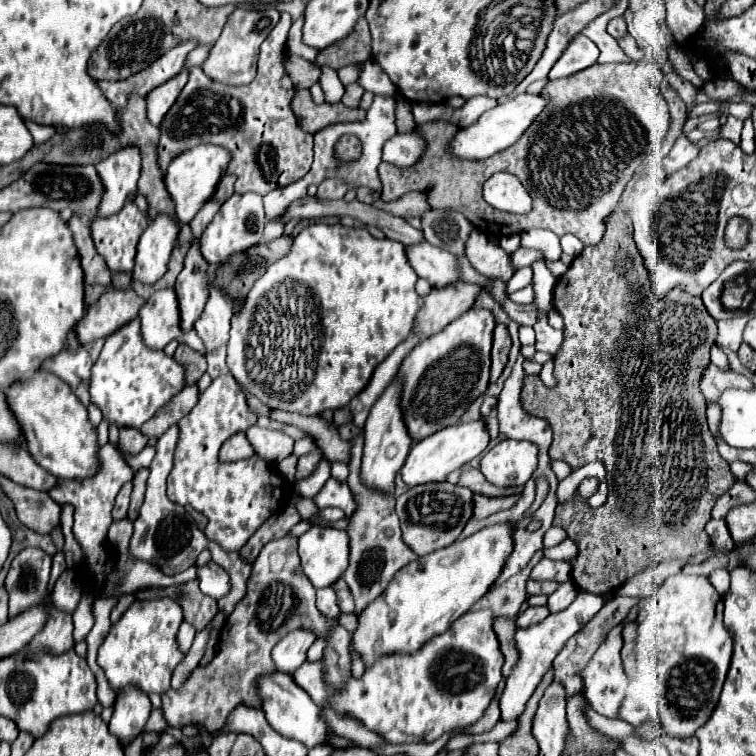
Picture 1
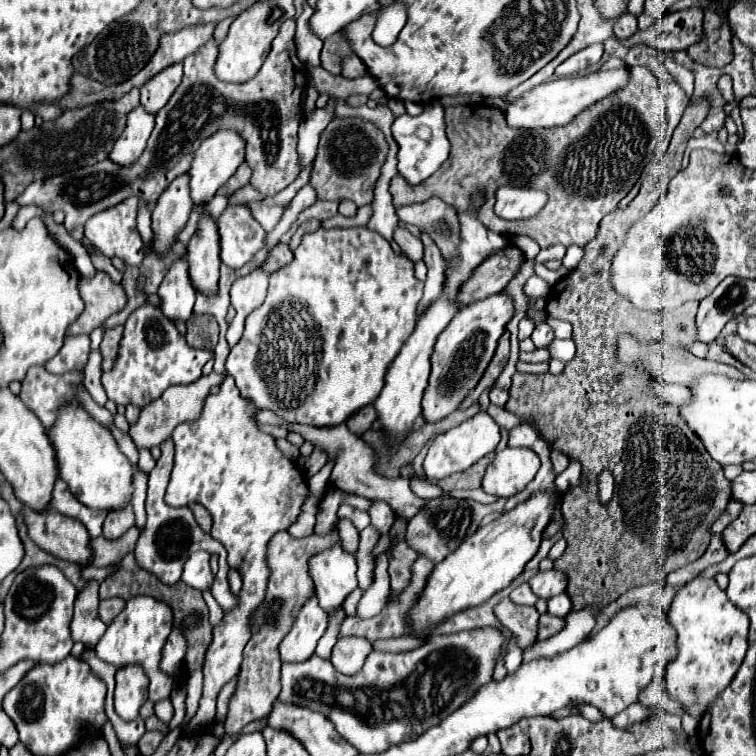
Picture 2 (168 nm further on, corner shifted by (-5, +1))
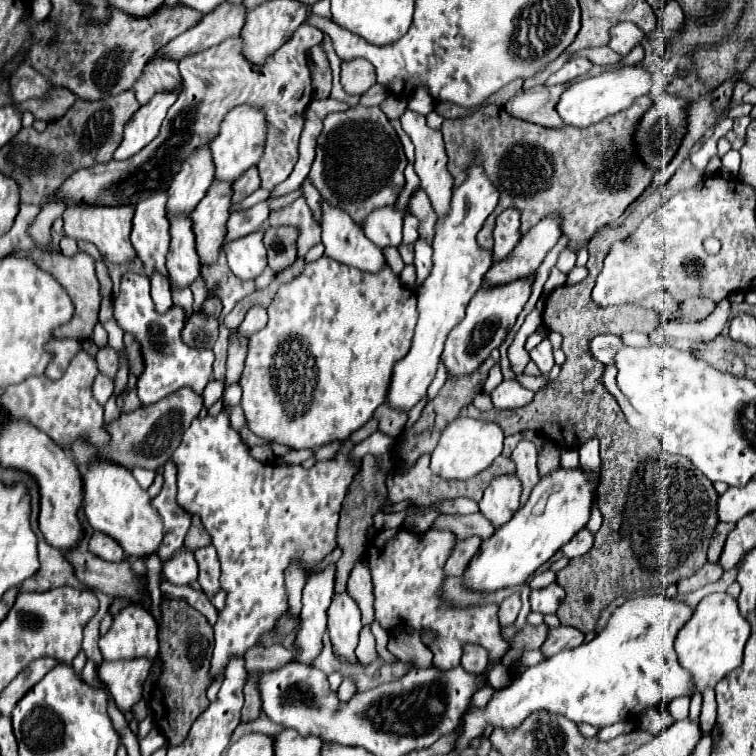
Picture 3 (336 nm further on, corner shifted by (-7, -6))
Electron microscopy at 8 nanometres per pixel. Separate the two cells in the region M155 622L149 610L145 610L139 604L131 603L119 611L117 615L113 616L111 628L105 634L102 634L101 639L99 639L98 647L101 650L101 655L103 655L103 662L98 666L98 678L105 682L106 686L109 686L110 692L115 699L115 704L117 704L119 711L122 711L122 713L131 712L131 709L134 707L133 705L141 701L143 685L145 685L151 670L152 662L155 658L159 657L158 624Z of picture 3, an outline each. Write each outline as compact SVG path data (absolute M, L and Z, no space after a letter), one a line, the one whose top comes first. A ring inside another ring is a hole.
M129 604L113 616L111 628L99 639L99 649L103 660L109 662L144 658L148 661L159 657L158 624L153 615L139 604Z
M144 658L100 663L98 678L109 686L119 711L131 712L133 705L141 701L151 667L152 662Z

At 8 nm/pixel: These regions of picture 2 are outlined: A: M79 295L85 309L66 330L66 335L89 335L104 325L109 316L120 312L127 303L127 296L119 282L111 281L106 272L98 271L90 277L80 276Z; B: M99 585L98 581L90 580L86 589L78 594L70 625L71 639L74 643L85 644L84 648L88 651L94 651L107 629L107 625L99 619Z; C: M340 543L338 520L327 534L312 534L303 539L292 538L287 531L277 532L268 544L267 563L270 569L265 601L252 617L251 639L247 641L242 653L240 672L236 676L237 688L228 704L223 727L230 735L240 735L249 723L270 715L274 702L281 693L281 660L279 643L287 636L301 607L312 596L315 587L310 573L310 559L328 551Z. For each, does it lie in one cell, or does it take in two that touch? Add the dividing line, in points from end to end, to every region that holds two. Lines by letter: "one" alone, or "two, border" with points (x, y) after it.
A: one
B: one
C: one

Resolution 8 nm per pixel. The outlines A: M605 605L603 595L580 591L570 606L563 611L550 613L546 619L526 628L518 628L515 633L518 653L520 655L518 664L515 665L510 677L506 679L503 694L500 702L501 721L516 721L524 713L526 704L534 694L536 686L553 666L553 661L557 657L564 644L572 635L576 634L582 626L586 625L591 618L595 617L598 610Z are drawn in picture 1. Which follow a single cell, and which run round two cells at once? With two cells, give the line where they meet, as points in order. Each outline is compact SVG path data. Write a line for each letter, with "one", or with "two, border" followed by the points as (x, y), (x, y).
A: one

